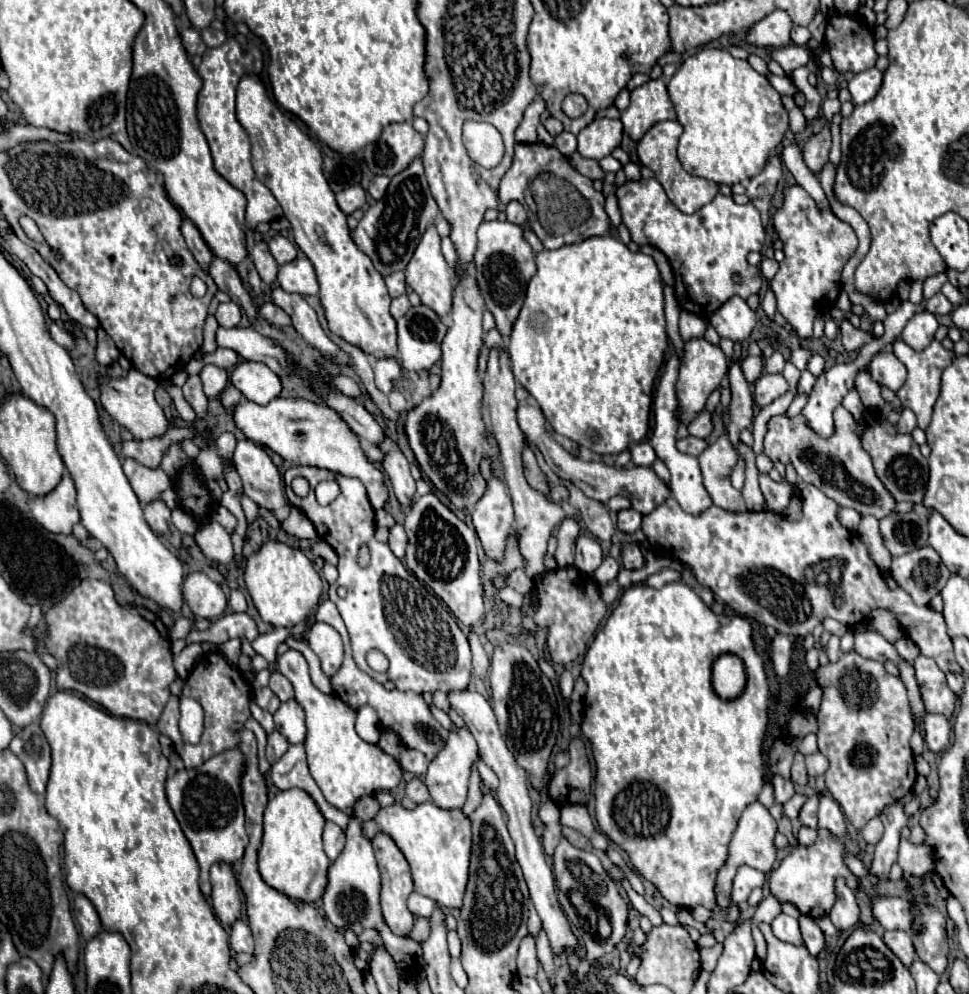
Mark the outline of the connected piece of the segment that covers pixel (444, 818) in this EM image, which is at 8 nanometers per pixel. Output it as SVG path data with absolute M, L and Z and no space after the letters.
M431 801L421 803L415 809L405 809L403 805L393 803L381 807L373 819L363 821L363 835L367 839L373 839L377 833L389 835L409 861L417 893L431 897L437 905L447 909L461 907L471 857L471 827L461 809L445 811Z

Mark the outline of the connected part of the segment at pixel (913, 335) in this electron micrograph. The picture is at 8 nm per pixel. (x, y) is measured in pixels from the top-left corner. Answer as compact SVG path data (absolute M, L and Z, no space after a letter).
M921 311L913 319L909 319L909 323L905 325L905 329L901 333L901 339L911 349L923 351L933 341L933 335L935 335L937 327L939 327L939 323L937 323L935 315L929 313L929 311Z

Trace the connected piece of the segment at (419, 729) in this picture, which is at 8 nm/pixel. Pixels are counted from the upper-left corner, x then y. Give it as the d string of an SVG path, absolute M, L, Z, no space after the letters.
M325 599L325 601L319 603L315 617L319 617L319 621L335 627L335 629L339 631L341 639L343 639L343 645L345 645L343 665L341 665L339 673L331 677L331 685L333 685L335 695L337 695L341 701L345 701L349 707L353 707L353 709L359 709L361 705L371 705L371 707L377 711L381 723L383 723L385 727L389 727L389 729L395 729L395 731L399 733L401 741L403 741L407 747L421 751L429 761L433 761L433 759L437 757L437 753L445 747L447 737L449 737L449 731L443 729L443 727L437 723L437 719L431 715L431 711L429 711L427 703L423 701L423 697L417 695L417 693L413 693L413 691L399 691L399 689L387 691L381 683L373 681L367 673L363 673L363 671L355 665L355 661L353 661L353 657L351 657L351 645L349 645L347 629L345 629L343 619L341 619L341 615L339 615L339 611L337 611L337 607L335 607L335 603L333 603L331 599Z

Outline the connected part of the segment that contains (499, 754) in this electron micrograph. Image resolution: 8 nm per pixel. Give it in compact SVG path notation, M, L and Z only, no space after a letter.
M469 689L469 691L457 691L453 695L449 695L449 703L451 703L451 709L457 711L457 715L461 715L469 727L469 731L473 733L477 745L479 745L479 753L483 755L483 761L497 773L499 777L499 787L497 787L497 799L501 803L501 807L505 809L507 817L509 817L509 833L511 833L511 839L515 843L515 853L517 853L517 861L523 869L523 875L525 875L525 881L527 881L527 887L529 887L529 893L531 893L531 899L535 903L535 909L543 921L543 927L549 935L549 941L551 941L551 947L553 947L553 953L561 953L569 947L577 949L577 939L575 935L571 933L569 929L569 923L565 919L565 913L561 911L561 905L557 901L557 895L555 895L555 883L553 883L553 869L547 865L545 861L545 853L543 853L543 847L541 847L541 841L539 837L535 835L533 831L533 825L531 825L531 799L529 799L529 793L527 793L527 771L517 763L517 759L513 757L513 753L507 749L505 745L505 739L497 727L497 719L495 719L495 713L489 705L489 701L479 695L475 689Z

